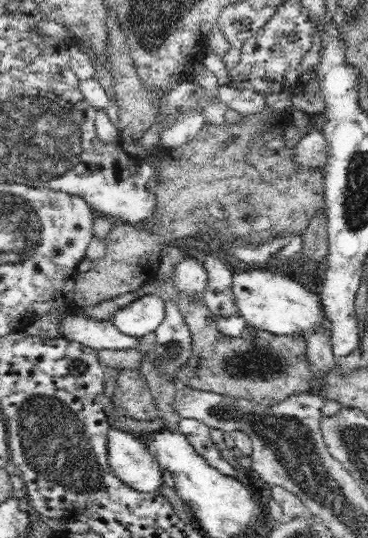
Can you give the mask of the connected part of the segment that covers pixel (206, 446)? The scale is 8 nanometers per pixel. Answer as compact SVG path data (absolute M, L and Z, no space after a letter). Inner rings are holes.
M185 418L179 422L179 431L184 433L192 448L206 459L206 462L217 468L221 474L234 477L236 471L220 452L220 448L210 438L210 427L196 419Z

